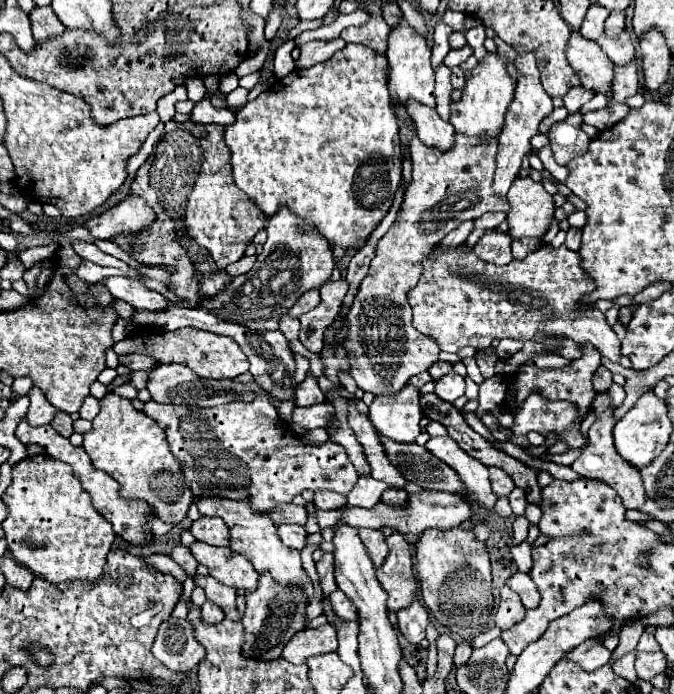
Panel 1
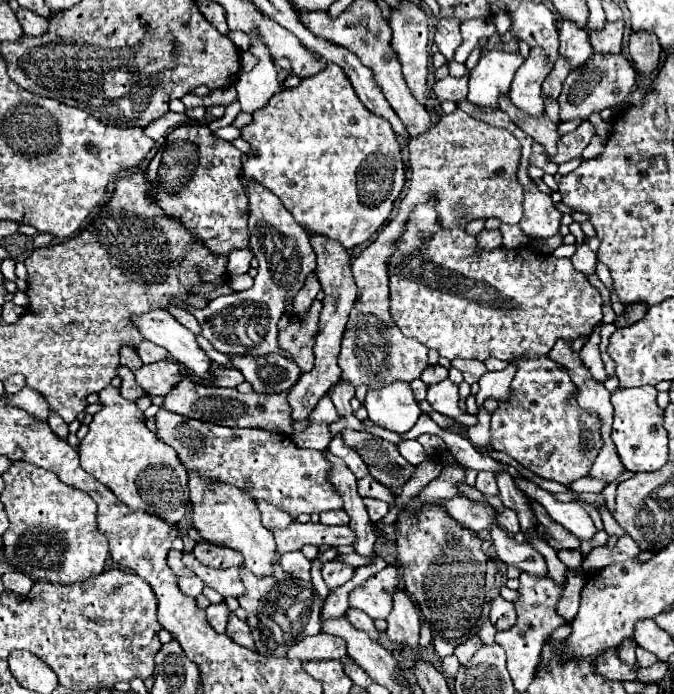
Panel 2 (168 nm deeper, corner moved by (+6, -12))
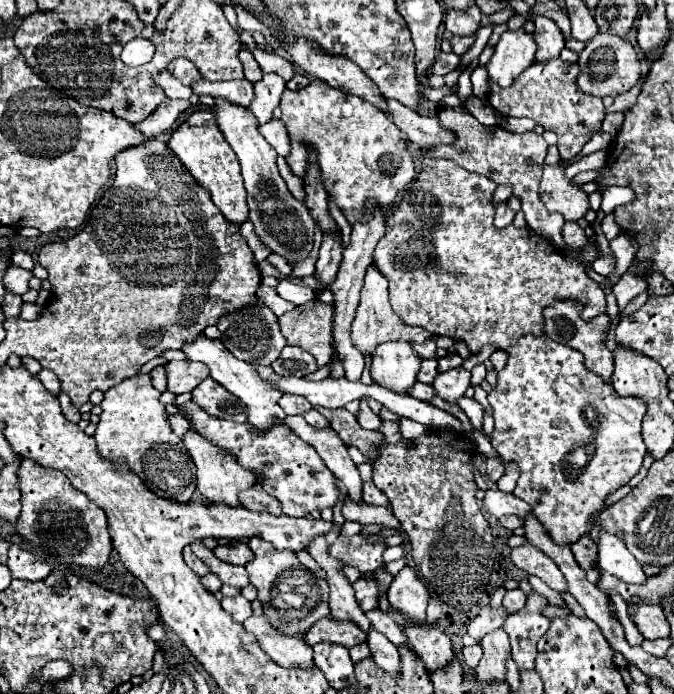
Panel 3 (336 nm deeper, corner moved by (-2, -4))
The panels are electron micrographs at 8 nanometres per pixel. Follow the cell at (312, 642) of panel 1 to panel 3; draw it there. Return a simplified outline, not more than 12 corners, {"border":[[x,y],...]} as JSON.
{"border":[[334,618],[318,620],[304,640],[344,648],[366,642],[362,628]]}

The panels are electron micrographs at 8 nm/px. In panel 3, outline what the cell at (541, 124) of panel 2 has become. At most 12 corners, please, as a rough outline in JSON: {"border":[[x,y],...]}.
{"border":[[534,62],[488,104],[558,136],[568,162],[606,114],[578,62]]}

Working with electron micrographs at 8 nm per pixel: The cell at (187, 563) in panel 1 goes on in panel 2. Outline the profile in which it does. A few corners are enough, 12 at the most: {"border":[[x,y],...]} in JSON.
{"border":[[168,552],[168,568],[176,576],[190,576],[192,572],[182,564],[182,552]]}

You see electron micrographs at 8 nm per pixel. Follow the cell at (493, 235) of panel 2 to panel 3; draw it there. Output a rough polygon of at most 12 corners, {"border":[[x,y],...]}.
{"border":[[504,202],[496,206],[496,228],[506,228],[514,220],[514,210]]}

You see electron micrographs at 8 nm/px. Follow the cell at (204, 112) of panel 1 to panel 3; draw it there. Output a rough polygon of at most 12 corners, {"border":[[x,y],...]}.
{"border":[[278,156],[278,170],[296,200],[304,202],[304,178]]}

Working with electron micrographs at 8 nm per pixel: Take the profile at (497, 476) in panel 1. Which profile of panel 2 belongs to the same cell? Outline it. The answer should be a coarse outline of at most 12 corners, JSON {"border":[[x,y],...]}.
{"border":[[478,472],[476,488],[486,496],[498,496],[492,472]]}

